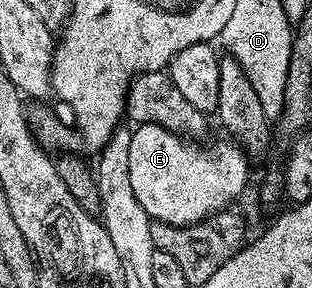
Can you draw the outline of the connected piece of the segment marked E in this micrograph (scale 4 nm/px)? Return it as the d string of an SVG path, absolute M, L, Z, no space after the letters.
M140 124L132 130L130 140L130 185L138 204L142 206L153 222L165 222L171 226L193 226L196 222L206 222L212 215L229 209L232 201L248 186L248 165L250 159L244 147L235 141L216 142L212 149L203 150L179 134L171 134L166 128Z

